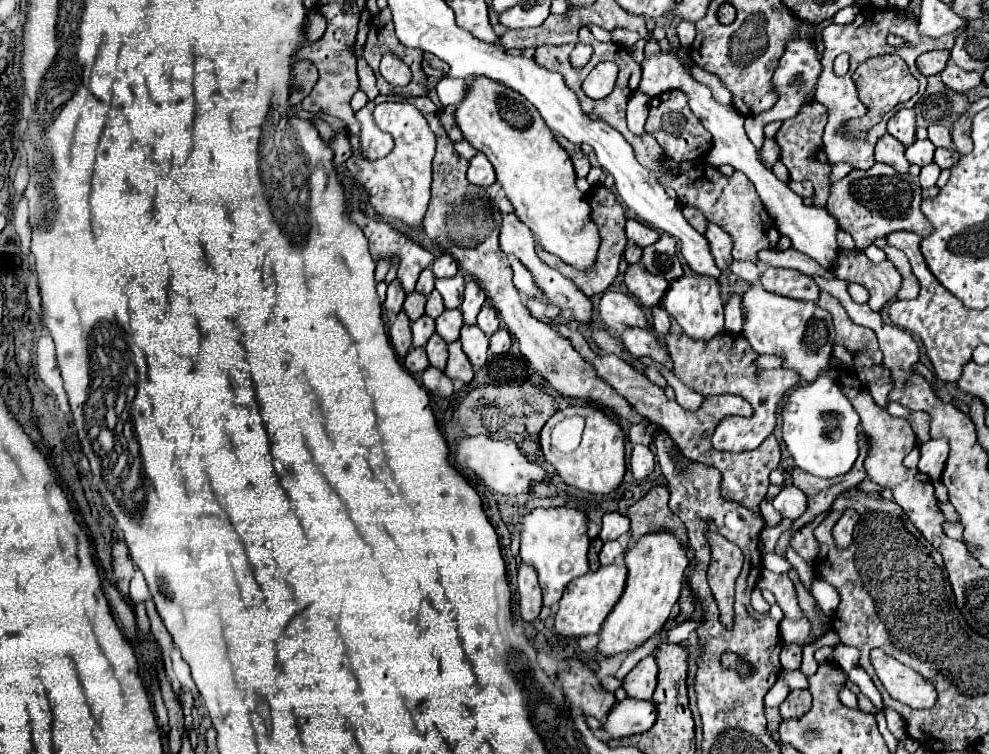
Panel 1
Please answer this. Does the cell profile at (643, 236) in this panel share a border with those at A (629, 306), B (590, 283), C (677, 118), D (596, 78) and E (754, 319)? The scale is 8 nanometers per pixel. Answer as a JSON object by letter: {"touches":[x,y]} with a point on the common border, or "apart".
{"A":"apart","B":{"touches":[624,230]},"C":"apart","D":"apart","E":"apart"}

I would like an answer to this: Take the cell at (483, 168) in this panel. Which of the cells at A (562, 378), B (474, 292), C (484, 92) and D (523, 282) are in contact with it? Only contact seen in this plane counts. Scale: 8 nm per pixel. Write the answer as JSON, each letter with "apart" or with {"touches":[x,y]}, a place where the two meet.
{"A":{"touches":[469,180]},"B":"apart","C":{"touches":[490,162]},"D":"apart"}

